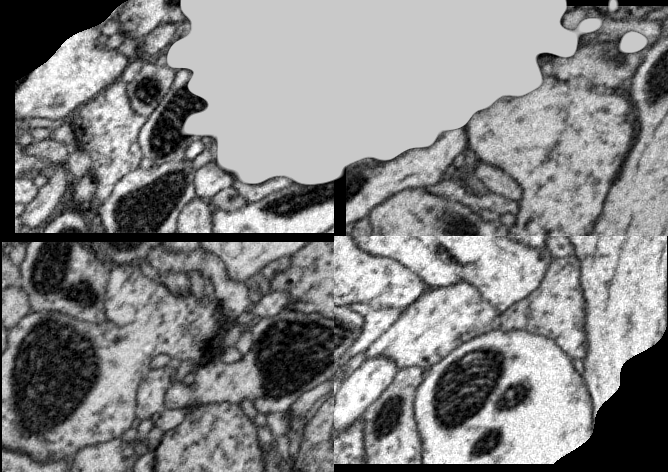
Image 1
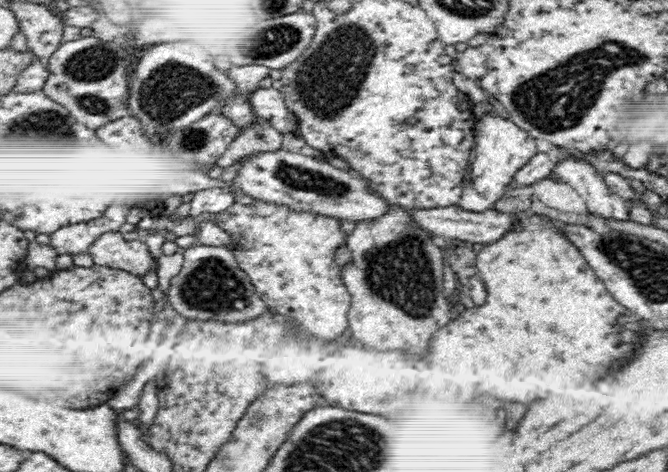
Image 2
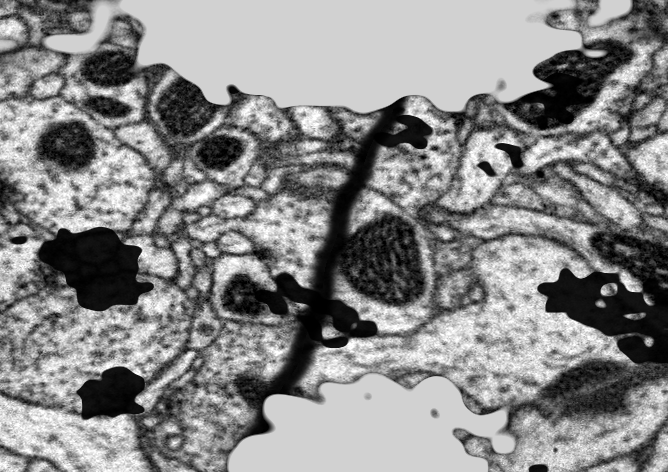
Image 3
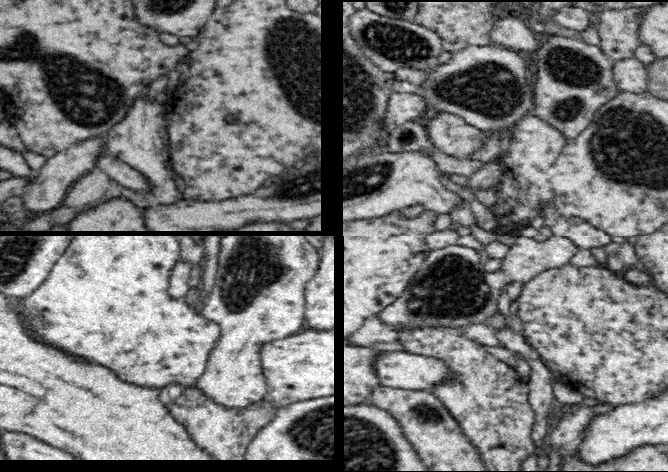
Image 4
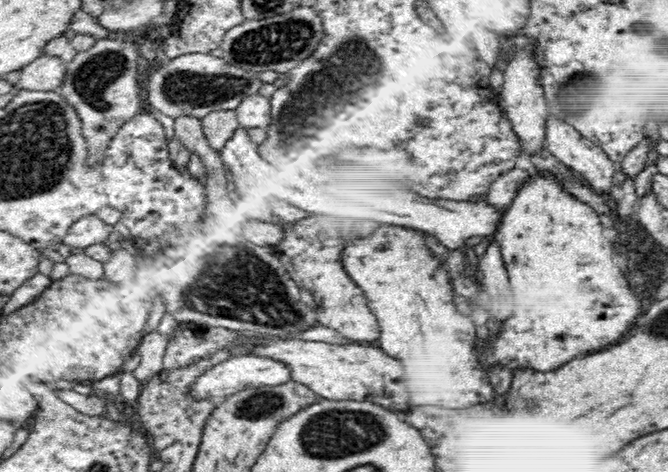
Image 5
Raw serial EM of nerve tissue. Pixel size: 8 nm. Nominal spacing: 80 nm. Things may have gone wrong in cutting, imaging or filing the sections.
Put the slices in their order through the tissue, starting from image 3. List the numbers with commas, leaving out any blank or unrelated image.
3, 2, 4, 1, 5

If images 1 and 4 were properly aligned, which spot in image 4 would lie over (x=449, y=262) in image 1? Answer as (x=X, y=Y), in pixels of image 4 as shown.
(x=268, y=327)

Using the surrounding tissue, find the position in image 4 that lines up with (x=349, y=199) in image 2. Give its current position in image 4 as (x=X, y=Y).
(x=293, y=195)

